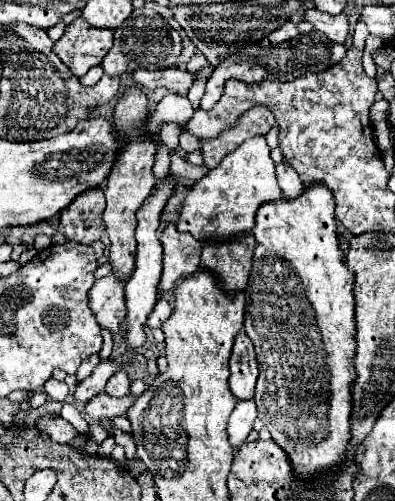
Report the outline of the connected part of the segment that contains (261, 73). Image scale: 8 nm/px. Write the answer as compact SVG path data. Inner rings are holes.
M312 32L308 36L298 36L294 38L294 46L290 44L280 44L274 48L262 48L260 44L248 46L248 52L236 52L232 56L228 56L226 60L222 60L222 64L212 72L212 76L206 82L205 94L202 96L200 108L202 110L210 110L222 96L224 84L230 78L242 80L242 82L264 82L264 80L280 80L280 82L290 82L294 78L298 78L300 74L306 72L320 72L320 70L328 70L332 66L336 66L342 58L346 56L346 46L344 44L334 44L328 38L324 38L324 34L320 32Z

